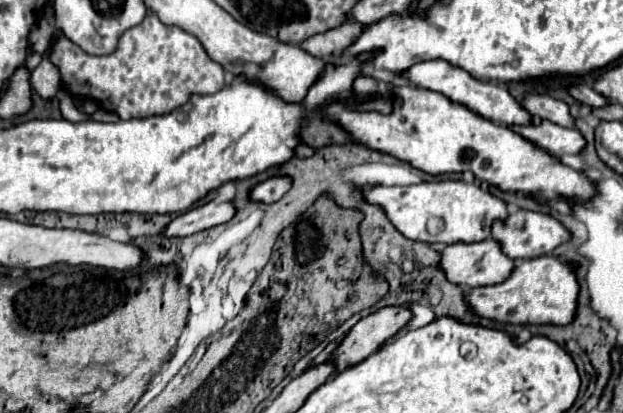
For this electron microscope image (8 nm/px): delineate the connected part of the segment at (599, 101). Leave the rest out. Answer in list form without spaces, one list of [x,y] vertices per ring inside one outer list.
[[[583,83],[567,87],[567,93],[569,93],[573,99],[577,99],[577,101],[581,101],[581,103],[593,107],[593,109],[603,107],[603,105],[607,103],[607,99],[605,99],[603,95],[599,95],[597,91],[593,91],[591,87],[587,87],[587,85],[583,85]]]

